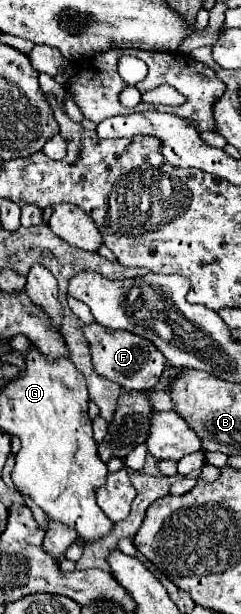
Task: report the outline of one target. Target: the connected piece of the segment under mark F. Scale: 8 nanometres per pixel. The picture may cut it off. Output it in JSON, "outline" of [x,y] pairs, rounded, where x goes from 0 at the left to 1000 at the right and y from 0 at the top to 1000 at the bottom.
{"outline":[[[411,526],[344,529],[344,549],[378,568],[378,588],[411,611],[502,627],[510,637],[602,637],[627,634],[676,611],[685,578],[602,549],[535,542],[535,539],[469,539]]]}

